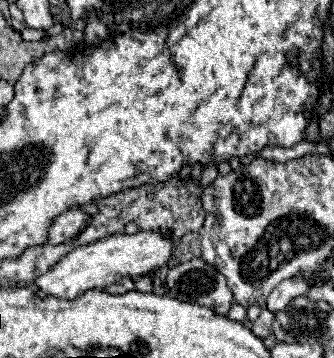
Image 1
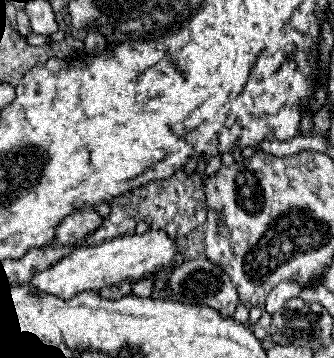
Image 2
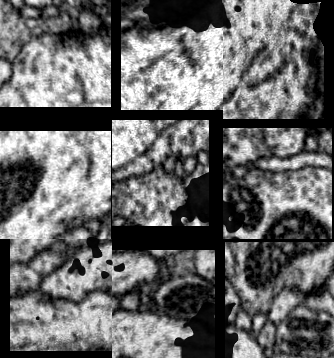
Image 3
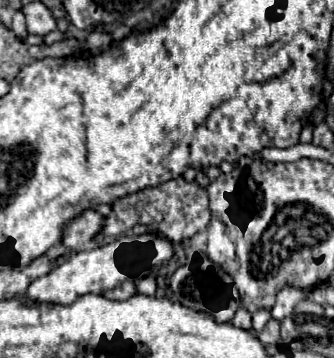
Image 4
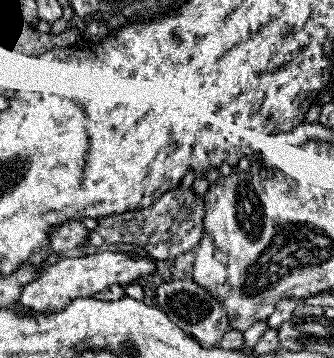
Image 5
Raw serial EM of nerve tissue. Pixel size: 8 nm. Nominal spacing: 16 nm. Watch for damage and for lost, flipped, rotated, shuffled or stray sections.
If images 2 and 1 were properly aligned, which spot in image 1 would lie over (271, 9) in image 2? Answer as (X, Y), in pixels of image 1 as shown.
(271, 10)

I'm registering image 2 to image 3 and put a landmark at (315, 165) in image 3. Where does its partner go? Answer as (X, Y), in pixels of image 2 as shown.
(311, 149)

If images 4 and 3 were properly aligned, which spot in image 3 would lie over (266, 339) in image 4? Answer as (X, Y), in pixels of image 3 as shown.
(263, 343)

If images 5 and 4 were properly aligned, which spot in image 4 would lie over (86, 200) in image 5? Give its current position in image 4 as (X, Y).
(98, 186)

